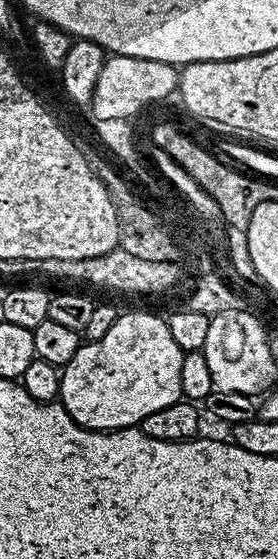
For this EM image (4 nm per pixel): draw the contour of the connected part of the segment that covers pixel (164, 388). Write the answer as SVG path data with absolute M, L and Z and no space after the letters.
M123 312L104 339L86 341L61 370L60 403L85 429L113 431L141 426L152 411L172 407L182 397L182 355L182 348L168 331L165 316Z

